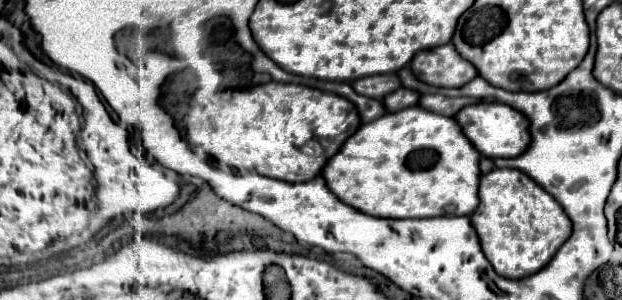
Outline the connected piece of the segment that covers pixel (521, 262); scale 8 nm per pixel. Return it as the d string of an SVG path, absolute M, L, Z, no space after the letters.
M494 168L480 176L480 204L470 222L494 270L504 278L526 278L544 268L572 232L560 204L530 176L514 168Z

